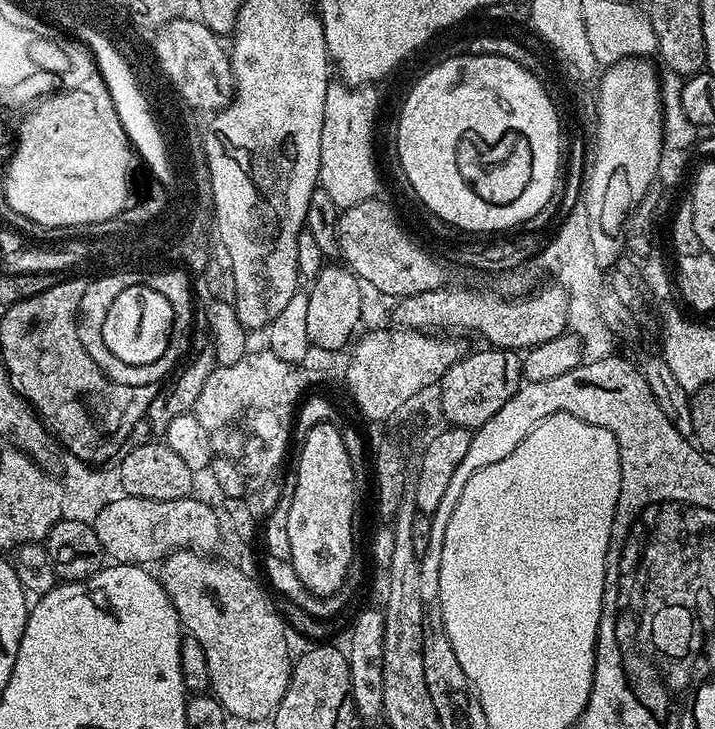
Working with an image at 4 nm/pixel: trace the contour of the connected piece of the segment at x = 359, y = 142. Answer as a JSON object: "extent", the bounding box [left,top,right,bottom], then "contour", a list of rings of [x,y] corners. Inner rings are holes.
{"extent":[319,82,380,210],"contour":[[[343,82],[329,83],[322,118],[322,142],[320,143],[320,179],[319,187],[330,198],[334,198],[336,207],[343,210],[363,200],[377,195],[376,156],[372,153],[372,131],[376,128],[376,111],[380,108],[380,96],[372,86],[353,86]]]}

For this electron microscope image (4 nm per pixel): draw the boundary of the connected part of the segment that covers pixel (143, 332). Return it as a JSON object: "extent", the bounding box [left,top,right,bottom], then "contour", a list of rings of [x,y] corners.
{"extent":[102,282,171,364],"contour":[[[135,282],[118,294],[118,298],[110,305],[102,329],[102,338],[105,339],[110,354],[132,364],[149,364],[162,358],[171,334],[170,302],[166,302],[158,290],[150,290],[142,282]]]}

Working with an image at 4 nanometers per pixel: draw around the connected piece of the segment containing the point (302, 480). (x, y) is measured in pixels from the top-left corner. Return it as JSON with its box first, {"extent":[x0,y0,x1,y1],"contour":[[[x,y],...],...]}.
{"extent":[286,422,358,596],"contour":[[[332,422],[320,423],[310,429],[309,433],[302,439],[300,457],[296,460],[296,473],[294,473],[296,482],[294,498],[290,502],[290,518],[286,522],[286,531],[290,538],[291,562],[294,570],[298,574],[298,578],[302,578],[302,583],[306,585],[306,588],[310,589],[316,596],[331,596],[337,592],[342,586],[342,582],[349,579],[350,572],[348,572],[348,567],[352,564],[352,519],[356,516],[356,482],[358,482],[358,475],[353,471],[353,467],[350,466],[350,457],[346,452],[341,429],[337,425],[334,426],[334,424]]]}

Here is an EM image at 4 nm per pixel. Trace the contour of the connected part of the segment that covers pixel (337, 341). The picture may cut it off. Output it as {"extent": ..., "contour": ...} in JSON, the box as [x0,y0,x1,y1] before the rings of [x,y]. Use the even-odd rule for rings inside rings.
{"extent":[306,262,365,354],"contour":[[[336,262],[329,264],[332,265],[317,274],[312,289],[308,288],[306,292],[309,300],[307,331],[311,347],[320,349],[326,354],[334,352],[338,348],[347,349],[349,347],[350,341],[357,335],[356,327],[361,327],[361,316],[365,311],[361,296],[362,284],[355,273],[349,267],[341,266],[339,263],[337,263],[338,265]]]}

